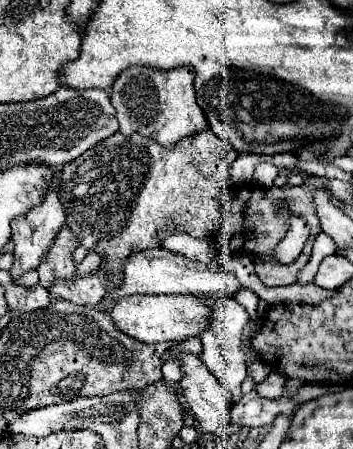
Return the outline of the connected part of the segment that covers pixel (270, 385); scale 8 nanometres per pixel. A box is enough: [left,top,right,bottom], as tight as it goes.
[254,371,286,399]

